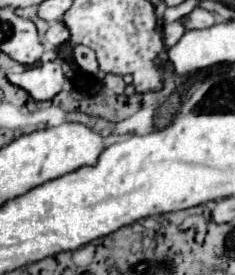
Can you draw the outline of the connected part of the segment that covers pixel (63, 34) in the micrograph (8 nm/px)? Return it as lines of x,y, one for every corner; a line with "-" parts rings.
62,21
52,23
50,29
48,29
46,35
44,35
44,41
50,43
50,45
62,45
62,43
66,43
68,39
70,39
70,33
68,33
68,29
64,29
64,23
62,23

